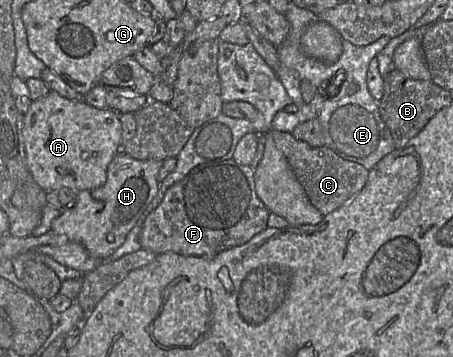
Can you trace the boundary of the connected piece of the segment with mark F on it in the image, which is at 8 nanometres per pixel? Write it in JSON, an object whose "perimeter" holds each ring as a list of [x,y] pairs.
{"perimeter":[[[233,158],[204,163],[193,168],[181,181],[166,191],[161,203],[146,217],[139,235],[141,248],[156,255],[173,252],[213,258],[226,249],[248,242],[268,227],[270,214],[257,195],[254,174],[255,170],[250,165],[239,164]]]}

